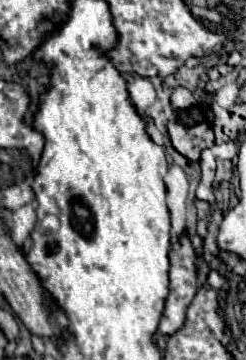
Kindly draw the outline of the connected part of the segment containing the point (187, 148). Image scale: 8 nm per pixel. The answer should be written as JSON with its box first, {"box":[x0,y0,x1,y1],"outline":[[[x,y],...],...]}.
{"box":[168,122,214,160],"outline":[[[178,122],[168,124],[168,134],[174,144],[174,148],[186,156],[188,160],[200,160],[200,154],[204,148],[212,148],[214,144],[214,132],[208,124],[196,124],[194,128],[184,128]]]}

